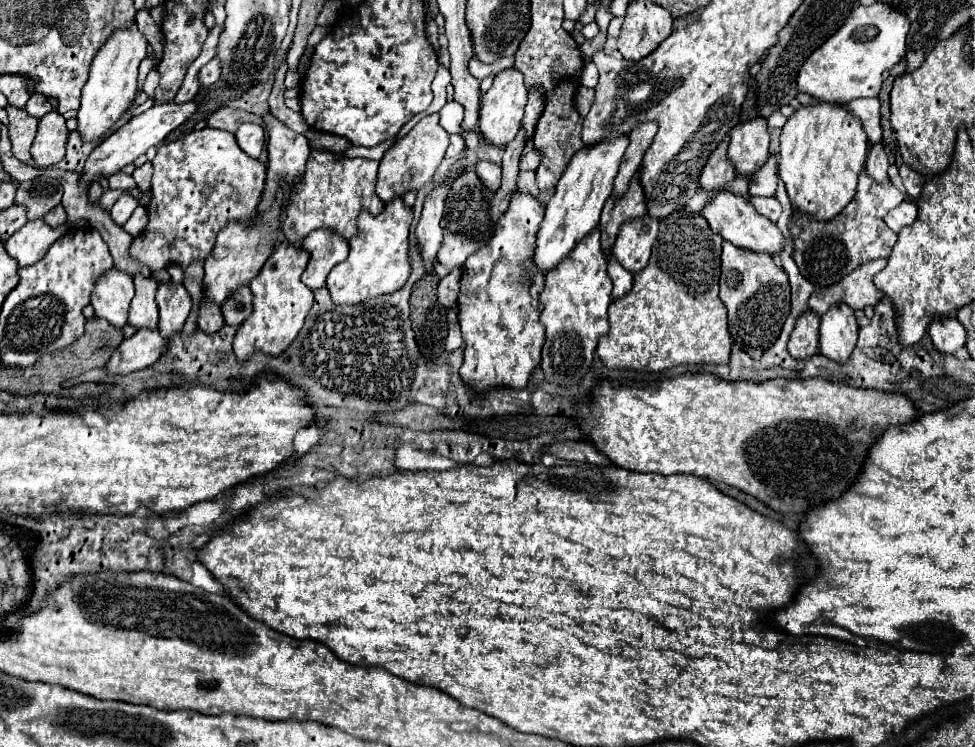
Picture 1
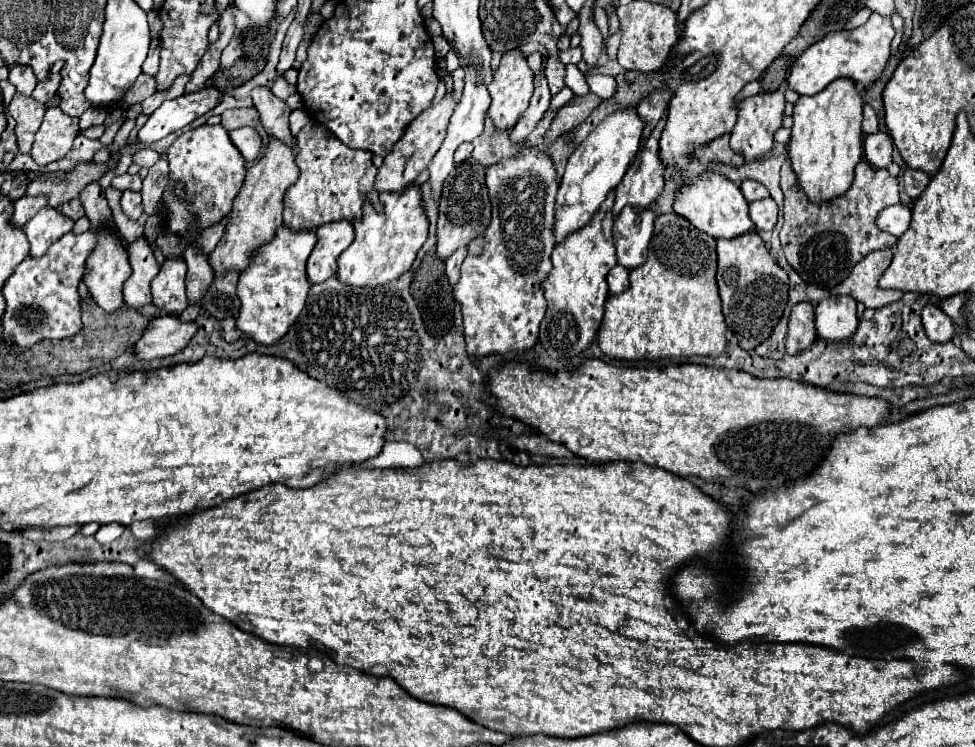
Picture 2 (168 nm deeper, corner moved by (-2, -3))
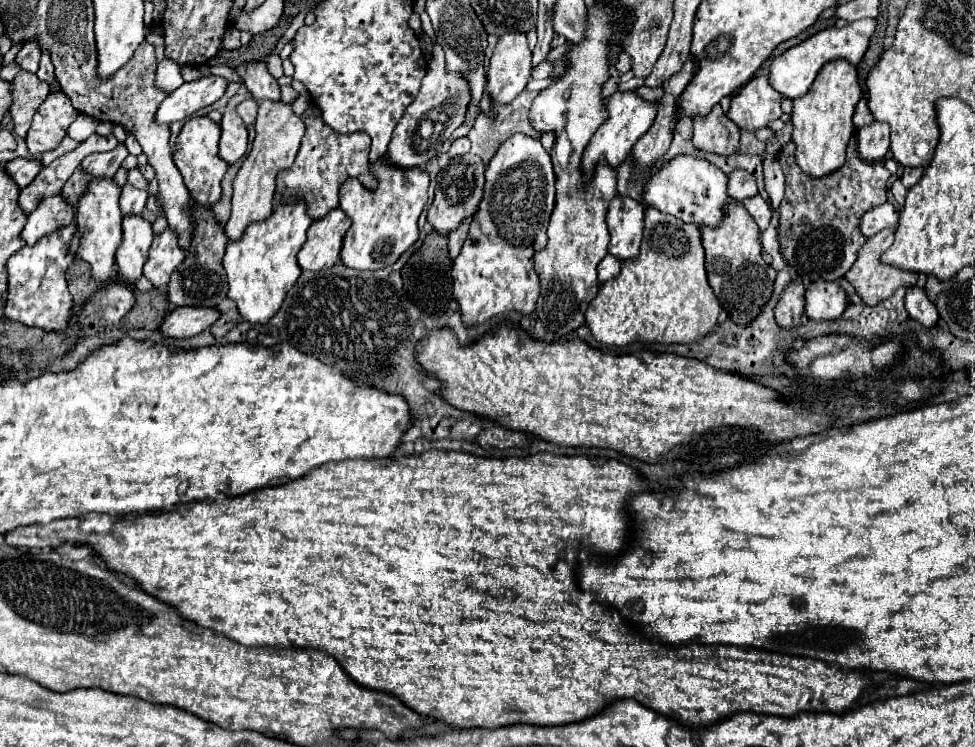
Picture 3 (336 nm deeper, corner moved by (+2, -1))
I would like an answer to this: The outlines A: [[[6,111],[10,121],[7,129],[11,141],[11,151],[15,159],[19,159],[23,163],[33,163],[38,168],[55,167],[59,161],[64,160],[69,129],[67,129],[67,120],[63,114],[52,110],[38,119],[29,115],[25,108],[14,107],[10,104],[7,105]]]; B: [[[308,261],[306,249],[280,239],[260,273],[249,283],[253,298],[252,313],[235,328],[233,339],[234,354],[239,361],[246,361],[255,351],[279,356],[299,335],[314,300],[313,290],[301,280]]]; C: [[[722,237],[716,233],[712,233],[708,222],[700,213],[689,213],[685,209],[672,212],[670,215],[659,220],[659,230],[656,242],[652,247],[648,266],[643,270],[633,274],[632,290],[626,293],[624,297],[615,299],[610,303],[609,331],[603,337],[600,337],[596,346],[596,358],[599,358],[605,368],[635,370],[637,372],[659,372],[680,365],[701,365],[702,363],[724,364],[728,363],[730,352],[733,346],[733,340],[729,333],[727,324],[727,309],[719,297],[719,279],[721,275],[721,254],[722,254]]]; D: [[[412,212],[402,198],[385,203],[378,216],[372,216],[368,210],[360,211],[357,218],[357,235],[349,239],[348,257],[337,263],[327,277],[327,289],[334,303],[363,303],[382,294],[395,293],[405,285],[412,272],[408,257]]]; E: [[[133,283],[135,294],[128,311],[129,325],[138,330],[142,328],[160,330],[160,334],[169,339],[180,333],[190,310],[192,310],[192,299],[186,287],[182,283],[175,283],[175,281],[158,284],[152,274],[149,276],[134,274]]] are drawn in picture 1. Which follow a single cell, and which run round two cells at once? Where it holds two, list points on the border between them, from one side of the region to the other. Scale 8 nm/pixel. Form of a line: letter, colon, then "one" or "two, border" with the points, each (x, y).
A: two, border (39, 119), (30, 145), (30, 159), (32, 162)
B: one
C: one
D: one
E: two, border (159, 284), (154, 295), (158, 310), (157, 329)

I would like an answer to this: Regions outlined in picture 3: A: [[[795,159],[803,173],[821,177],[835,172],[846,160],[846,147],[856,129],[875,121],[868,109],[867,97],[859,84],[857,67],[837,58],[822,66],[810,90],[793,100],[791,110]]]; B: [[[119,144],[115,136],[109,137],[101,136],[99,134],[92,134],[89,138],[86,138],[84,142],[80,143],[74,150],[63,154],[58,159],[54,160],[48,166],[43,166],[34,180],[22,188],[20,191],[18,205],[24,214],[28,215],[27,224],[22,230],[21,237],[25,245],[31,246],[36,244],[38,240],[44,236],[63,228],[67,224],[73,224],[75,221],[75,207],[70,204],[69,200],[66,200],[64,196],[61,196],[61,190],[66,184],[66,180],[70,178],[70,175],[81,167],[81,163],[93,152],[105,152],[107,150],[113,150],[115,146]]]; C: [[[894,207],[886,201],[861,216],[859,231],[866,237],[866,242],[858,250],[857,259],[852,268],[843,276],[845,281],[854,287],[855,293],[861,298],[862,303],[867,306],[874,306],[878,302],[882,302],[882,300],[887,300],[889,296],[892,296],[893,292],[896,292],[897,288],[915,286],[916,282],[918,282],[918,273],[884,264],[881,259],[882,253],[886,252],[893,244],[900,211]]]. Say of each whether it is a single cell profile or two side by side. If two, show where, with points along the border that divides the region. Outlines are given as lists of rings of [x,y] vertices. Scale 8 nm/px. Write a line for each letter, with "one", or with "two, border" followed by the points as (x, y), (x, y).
A: two, border (864, 95), (855, 104), (852, 115), (852, 123), (855, 129)
B: two, border (60, 193), (48, 195), (28, 215)
C: two, border (895, 227), (884, 227), (866, 237)

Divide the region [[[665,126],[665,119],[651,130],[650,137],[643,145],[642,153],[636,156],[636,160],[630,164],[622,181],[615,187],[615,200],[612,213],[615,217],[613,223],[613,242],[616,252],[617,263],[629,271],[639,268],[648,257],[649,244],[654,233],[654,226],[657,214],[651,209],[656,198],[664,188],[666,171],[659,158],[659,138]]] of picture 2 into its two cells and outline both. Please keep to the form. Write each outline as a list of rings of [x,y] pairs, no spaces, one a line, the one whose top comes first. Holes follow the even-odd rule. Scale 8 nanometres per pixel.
[[[665,119],[651,130],[650,137],[643,145],[642,153],[630,164],[622,181],[615,187],[612,207],[614,217],[621,215],[625,206],[651,208],[664,188],[666,171],[659,158],[659,138],[665,126]]]
[[[625,206],[613,223],[617,263],[629,271],[639,268],[648,257],[657,214],[651,208]]]

